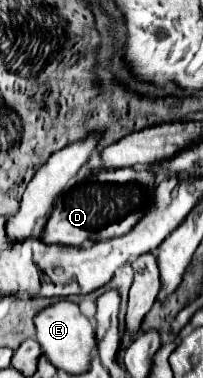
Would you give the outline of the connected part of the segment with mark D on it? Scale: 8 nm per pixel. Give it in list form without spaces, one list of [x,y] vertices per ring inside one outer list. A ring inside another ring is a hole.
[[[107,169],[93,173],[67,189],[55,203],[47,223],[43,227],[41,241],[43,243],[59,243],[59,245],[83,245],[85,241],[101,241],[117,235],[125,235],[137,219],[151,207],[153,203],[153,175],[145,169]]]

